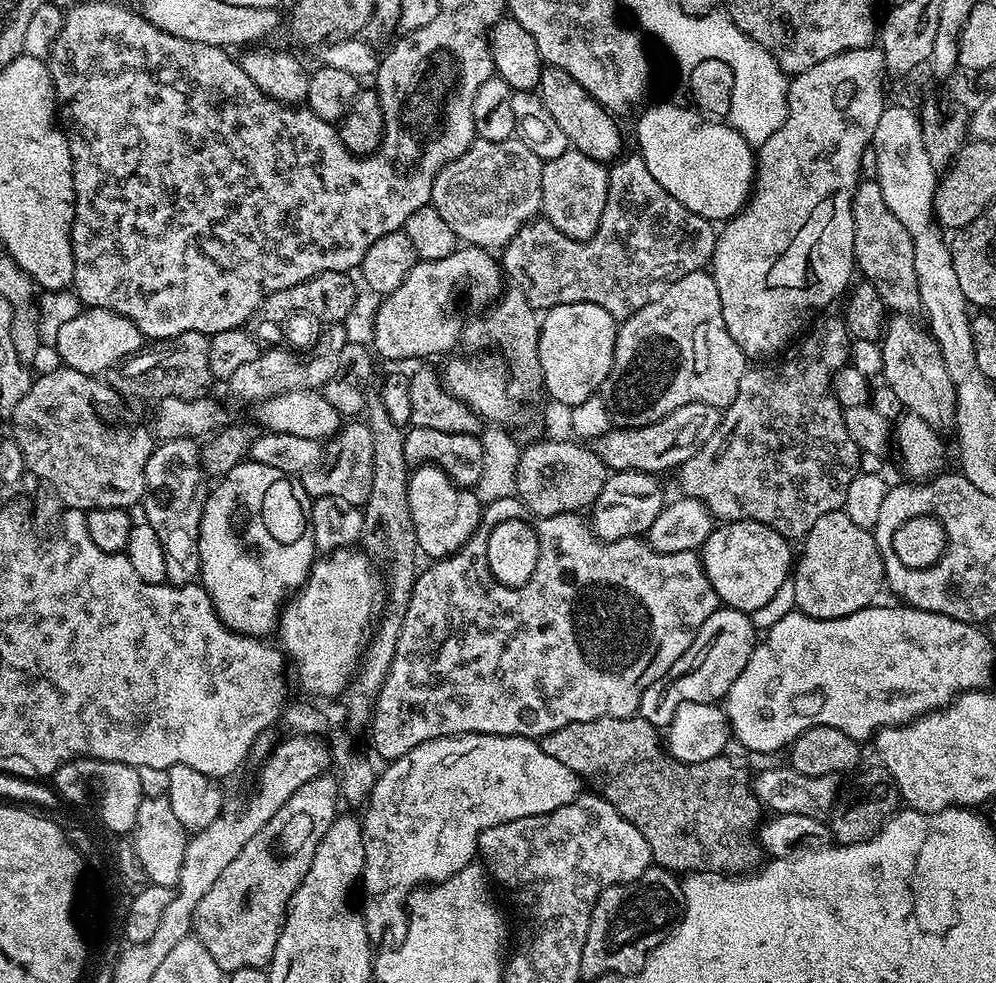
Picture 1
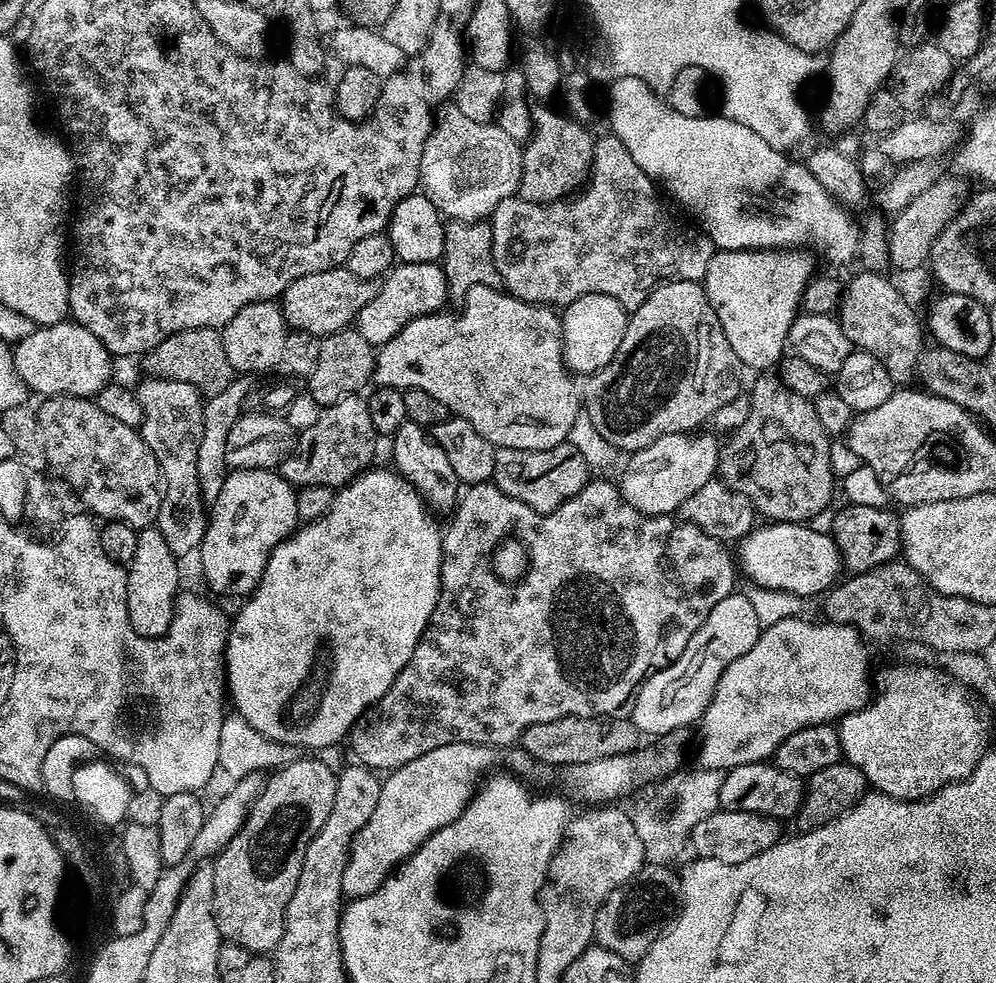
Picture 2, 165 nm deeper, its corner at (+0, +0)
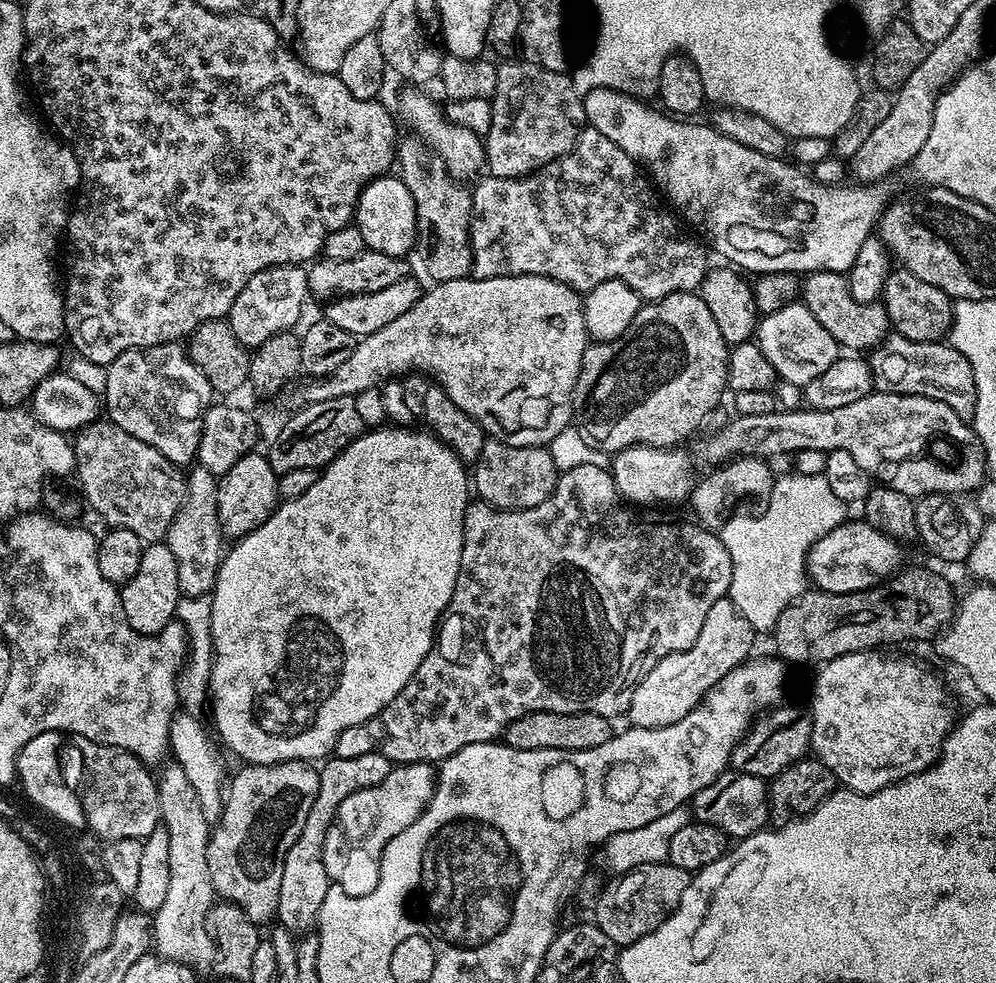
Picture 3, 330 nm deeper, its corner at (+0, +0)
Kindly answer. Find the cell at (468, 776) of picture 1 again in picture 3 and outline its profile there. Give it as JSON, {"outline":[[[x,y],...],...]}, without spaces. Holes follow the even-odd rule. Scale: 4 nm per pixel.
{"outline":[[[425,762],[422,764],[401,764],[393,767],[390,774],[386,774],[386,778],[382,778],[382,782],[378,782],[378,786],[370,786],[366,790],[358,790],[354,794],[350,794],[350,798],[346,798],[346,802],[342,802],[338,806],[338,814],[334,814],[334,822],[326,830],[326,842],[322,850],[322,858],[326,862],[326,874],[329,881],[335,887],[341,888],[346,894],[351,896],[365,896],[370,894],[370,890],[374,890],[374,886],[378,886],[378,878],[380,877],[380,859],[386,850],[386,846],[390,842],[390,838],[394,838],[394,834],[402,834],[402,830],[406,830],[406,826],[410,826],[410,822],[414,822],[422,814],[422,810],[430,802],[432,791],[436,789],[437,773],[434,771],[431,763]]]}

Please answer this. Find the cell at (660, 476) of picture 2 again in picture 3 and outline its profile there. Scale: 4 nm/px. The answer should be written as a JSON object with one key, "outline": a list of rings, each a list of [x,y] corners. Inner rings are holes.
{"outline":[[[873,390],[868,396],[850,402],[850,406],[838,406],[834,410],[817,412],[807,406],[757,416],[737,415],[736,420],[720,428],[708,440],[708,456],[712,462],[727,462],[738,456],[773,458],[795,454],[802,450],[820,450],[830,453],[846,450],[869,474],[876,474],[883,464],[895,466],[925,451],[924,447],[935,436],[942,436],[952,444],[967,450],[977,447],[978,441],[972,425],[964,420],[946,402],[934,398],[922,398],[910,394],[894,394]]]}

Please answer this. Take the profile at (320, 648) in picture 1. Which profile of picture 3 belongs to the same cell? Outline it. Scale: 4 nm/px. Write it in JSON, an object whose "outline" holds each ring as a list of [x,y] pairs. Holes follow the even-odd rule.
{"outline":[[[381,426],[361,432],[358,439],[350,442],[350,446],[346,446],[346,450],[342,450],[342,454],[338,454],[338,458],[334,458],[322,469],[317,475],[314,486],[310,486],[310,490],[306,490],[306,494],[298,494],[298,498],[283,501],[276,511],[270,514],[270,518],[266,518],[266,522],[262,522],[262,526],[258,526],[250,534],[239,537],[233,543],[236,545],[233,548],[231,545],[225,551],[224,558],[220,562],[216,586],[210,593],[213,606],[213,662],[208,694],[210,707],[212,706],[212,720],[216,723],[216,732],[220,735],[221,742],[234,755],[241,756],[241,761],[250,764],[281,764],[287,760],[323,761],[335,749],[342,730],[350,730],[354,726],[365,724],[370,718],[380,715],[380,711],[404,689],[406,682],[410,682],[414,670],[418,670],[418,666],[426,658],[426,654],[433,651],[434,637],[438,631],[438,625],[444,613],[448,610],[448,603],[454,594],[454,586],[458,582],[458,574],[460,573],[462,550],[464,549],[464,519],[468,513],[470,503],[470,497],[468,497],[468,492],[470,496],[470,472],[465,461],[459,460],[454,454],[454,450],[450,450],[450,446],[442,443],[437,436],[432,435],[431,431],[411,432],[412,430],[408,426]]]}

